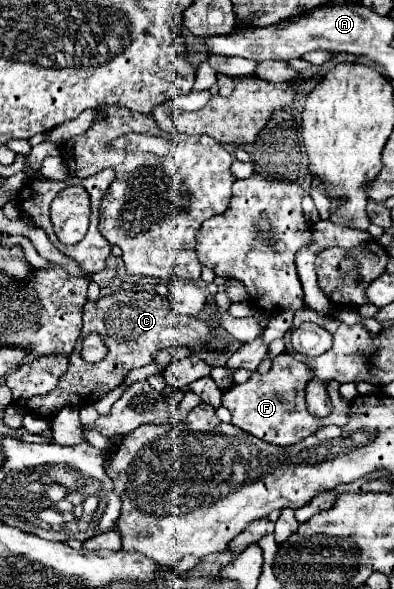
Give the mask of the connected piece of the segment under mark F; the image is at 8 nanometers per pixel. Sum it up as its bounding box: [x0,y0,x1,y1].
[222,352,350,446]

